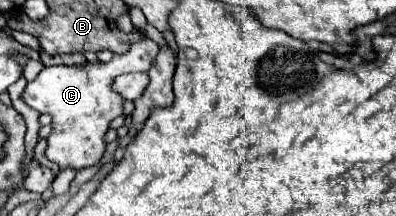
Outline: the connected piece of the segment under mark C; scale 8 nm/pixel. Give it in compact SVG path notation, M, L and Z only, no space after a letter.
M143 36L133 42L127 54L113 56L109 62L85 62L83 66L49 66L39 72L39 76L29 82L23 90L23 100L37 112L47 112L53 118L53 132L47 138L45 156L61 170L65 168L87 168L95 166L103 152L103 136L109 128L109 122L121 116L123 98L111 90L111 82L117 74L125 72L143 72L151 66L159 46Z

